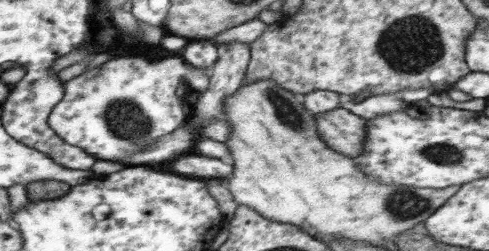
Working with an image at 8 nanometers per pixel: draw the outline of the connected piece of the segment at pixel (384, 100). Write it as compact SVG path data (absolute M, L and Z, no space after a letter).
M416 89L416 91L400 91L390 95L376 95L364 99L364 103L352 103L352 99L346 99L346 95L340 95L339 108L350 111L353 115L364 117L364 120L374 119L378 115L388 115L398 109L406 109L410 103L426 99L430 95L430 89Z

